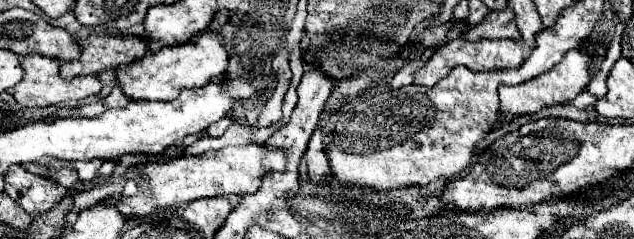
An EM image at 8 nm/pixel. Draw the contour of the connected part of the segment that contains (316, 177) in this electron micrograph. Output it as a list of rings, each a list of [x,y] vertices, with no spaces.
[[[321,119],[321,123],[317,125],[305,151],[308,175],[313,185],[320,185],[321,180],[327,180],[328,163],[323,152],[323,137],[321,137],[323,127],[325,127],[325,119]]]

